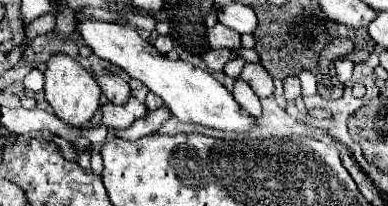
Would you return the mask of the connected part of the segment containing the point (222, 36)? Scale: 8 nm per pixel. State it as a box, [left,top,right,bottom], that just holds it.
[208,24,240,50]

